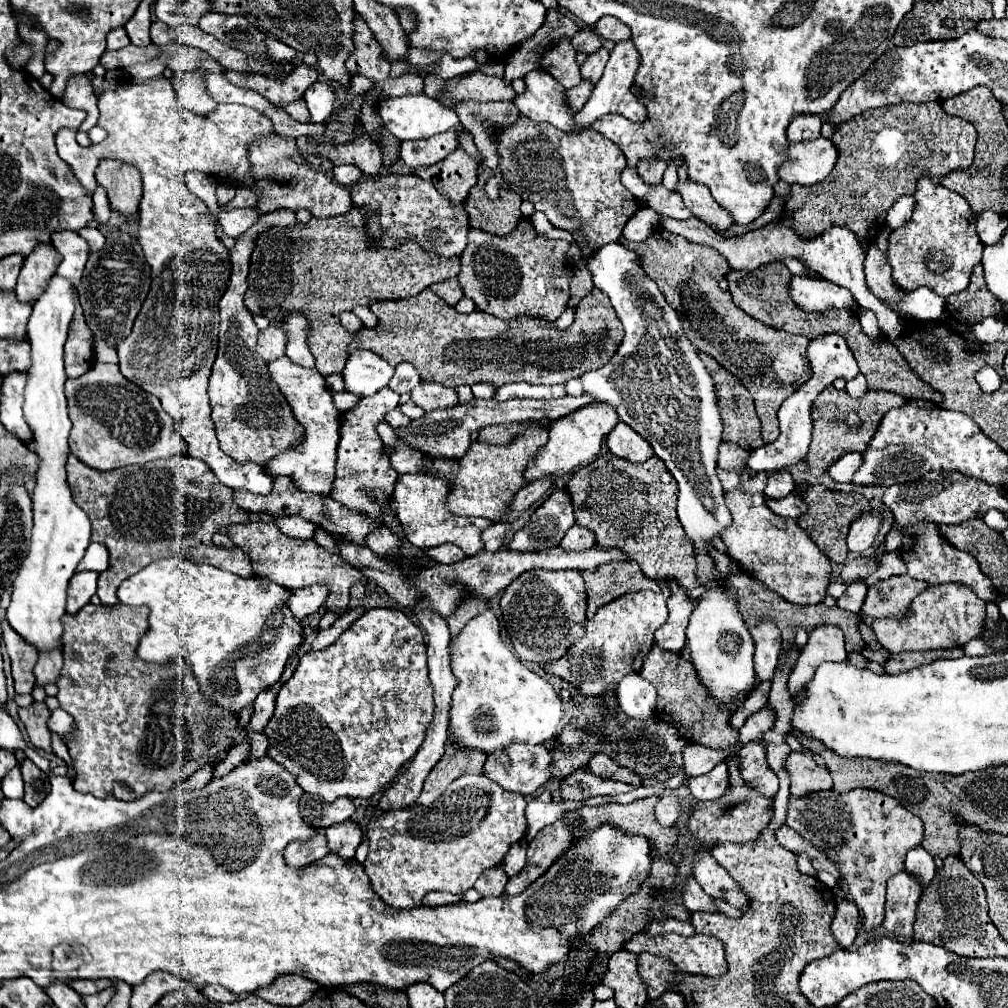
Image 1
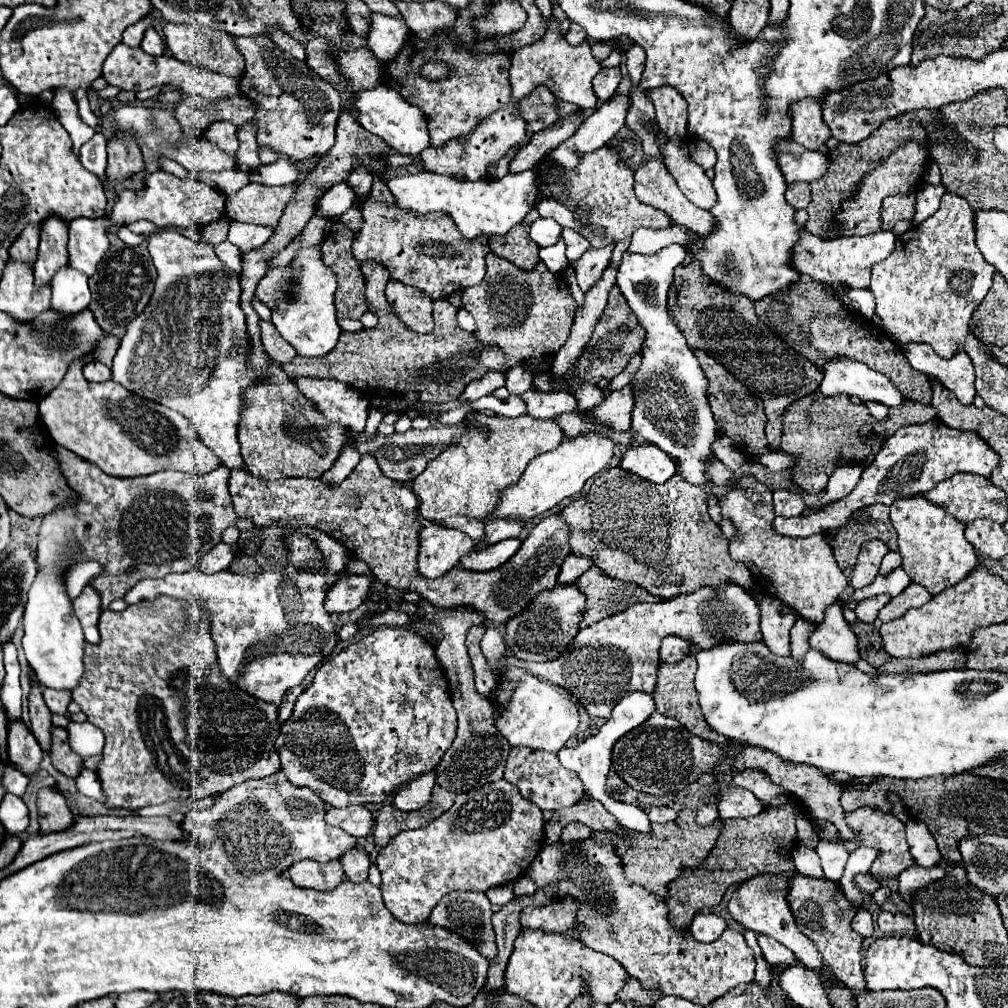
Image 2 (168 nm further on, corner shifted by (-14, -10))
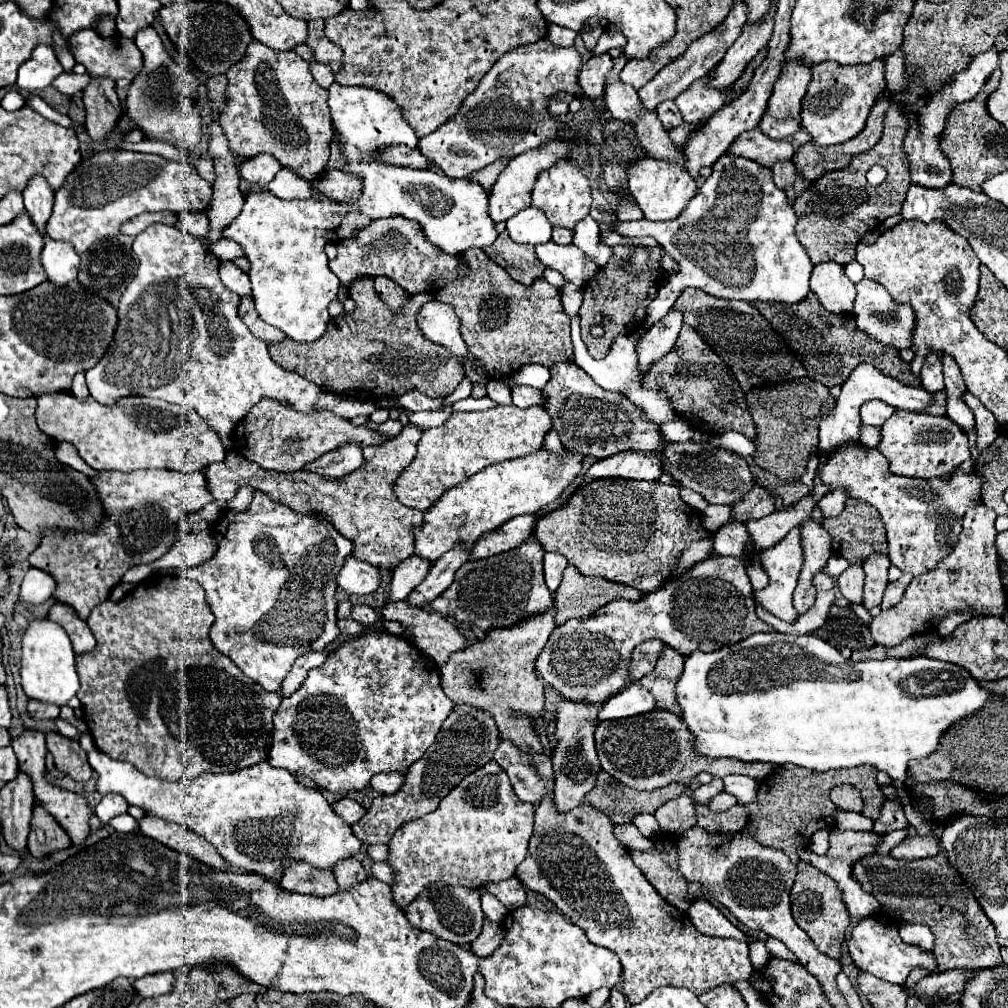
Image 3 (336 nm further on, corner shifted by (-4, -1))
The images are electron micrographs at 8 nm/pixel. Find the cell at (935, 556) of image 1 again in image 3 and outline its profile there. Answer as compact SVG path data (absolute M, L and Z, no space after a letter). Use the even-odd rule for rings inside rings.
M861 442L837 446L821 466L819 478L831 492L841 488L847 496L865 500L879 510L887 528L891 564L913 576L933 570L933 566L953 550L963 516L967 508L975 508L981 502L981 488L985 482L975 470L957 470L949 480L897 476L889 470L889 460L879 450L867 448Z

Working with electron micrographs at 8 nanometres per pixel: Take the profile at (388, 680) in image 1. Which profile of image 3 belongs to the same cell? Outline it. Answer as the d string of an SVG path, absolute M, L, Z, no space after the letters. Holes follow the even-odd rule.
M369 632L369 634L363 634L361 638L355 638L355 640L349 640L345 642L343 646L339 646L335 652L329 654L329 658L309 670L309 676L307 680L301 684L299 690L295 690L291 696L283 698L281 706L277 708L277 712L273 714L273 724L275 724L275 730L273 730L273 746L269 750L269 758L267 762L271 766L277 766L277 768L285 768L289 770L291 774L305 774L309 778L313 778L321 790L325 792L331 792L331 794L351 794L351 792L357 792L357 790L363 790L367 784L369 784L369 778L375 776L375 774L381 774L381 772L391 772L391 770L397 770L397 772L405 772L413 762L417 762L425 750L433 744L441 724L445 722L445 718L451 714L453 710L453 702L445 696L445 692L441 690L441 682L439 682L439 668L433 666L433 664L423 664L421 660L421 654L419 650L403 636L395 636L395 634L389 634L389 632Z

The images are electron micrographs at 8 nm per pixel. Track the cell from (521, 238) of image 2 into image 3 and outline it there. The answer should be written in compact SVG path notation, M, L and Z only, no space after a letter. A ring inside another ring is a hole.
M507 230L503 234L499 234L497 240L493 242L493 246L485 248L483 252L493 262L497 262L501 268L505 268L507 274L515 282L519 282L523 286L533 286L533 282L543 276L545 266L541 266L541 262L537 262L535 246L513 242L509 238Z

